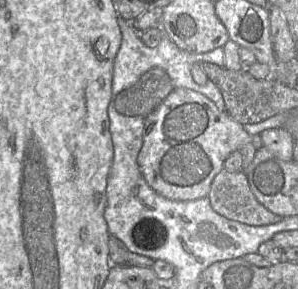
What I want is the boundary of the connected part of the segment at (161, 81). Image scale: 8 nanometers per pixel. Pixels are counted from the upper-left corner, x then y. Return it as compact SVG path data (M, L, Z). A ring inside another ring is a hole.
M154 67L145 72L133 86L118 93L114 101L115 108L125 116L146 118L173 89L167 72Z

